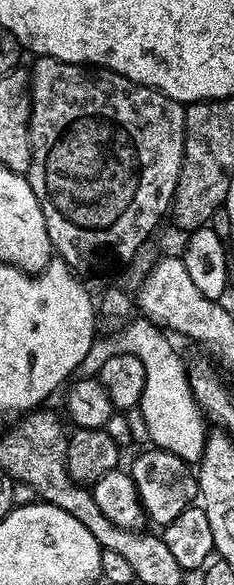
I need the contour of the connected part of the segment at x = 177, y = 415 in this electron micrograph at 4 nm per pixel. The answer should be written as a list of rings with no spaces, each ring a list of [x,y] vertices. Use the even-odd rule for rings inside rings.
[[[145,317],[131,319],[115,335],[118,335],[115,339],[95,338],[84,361],[80,361],[77,374],[83,379],[95,378],[104,361],[108,361],[108,357],[116,357],[120,353],[132,353],[132,357],[137,357],[144,365],[146,376],[140,410],[131,410],[125,416],[126,427],[130,430],[131,437],[142,439],[147,435],[157,450],[172,453],[187,465],[197,465],[204,453],[208,423],[198,408],[198,403],[190,395],[186,363],[174,348],[175,340],[159,324],[152,323]]]

